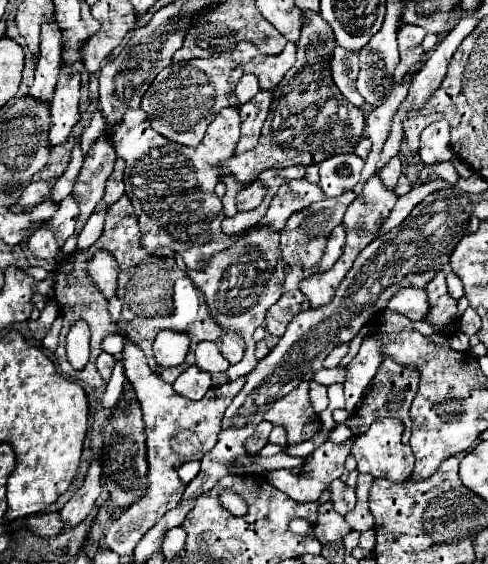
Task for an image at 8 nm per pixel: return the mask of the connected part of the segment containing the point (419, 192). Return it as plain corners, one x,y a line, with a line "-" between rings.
436,180
436,182
428,182
428,184
418,184
418,186
414,186
414,190
410,190
408,194
398,196
398,202
396,202
394,210
392,210
390,216
382,222
382,226
380,226
380,230
378,230
378,236
386,234
390,228
398,226
398,224
412,212
412,208
414,208
418,202
422,202
430,192
444,188
446,184
448,184
448,182
444,182
444,180

